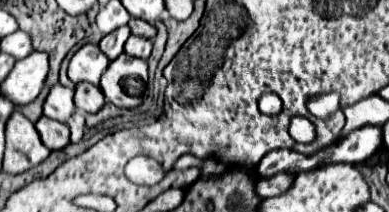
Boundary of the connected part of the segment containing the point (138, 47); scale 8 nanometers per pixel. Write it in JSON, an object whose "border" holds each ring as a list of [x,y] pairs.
{"border":[[[130,35],[130,39],[126,41],[124,51],[132,57],[140,57],[140,59],[148,59],[152,53],[152,39],[142,39],[142,37],[134,37]]]}

